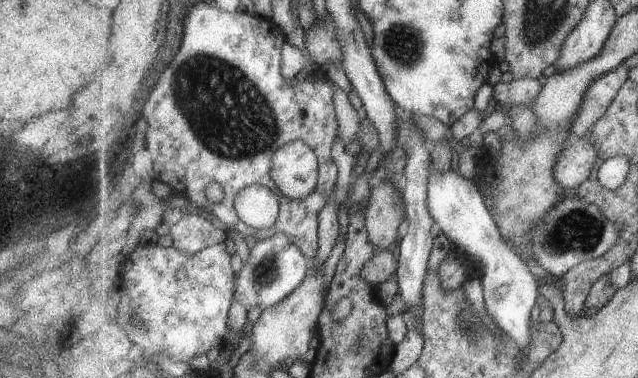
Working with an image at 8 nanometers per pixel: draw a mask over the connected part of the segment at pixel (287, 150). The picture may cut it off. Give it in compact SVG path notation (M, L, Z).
M305 142L286 144L274 154L272 176L288 197L306 197L318 186L319 160Z

